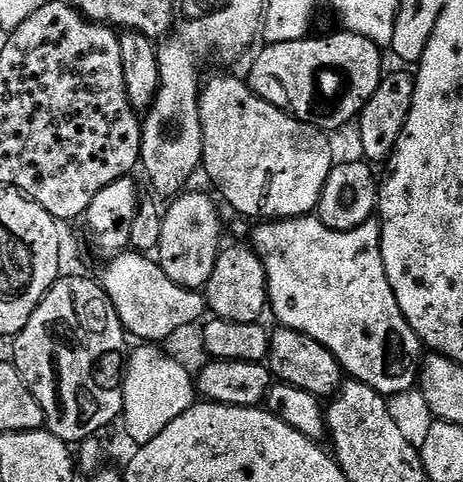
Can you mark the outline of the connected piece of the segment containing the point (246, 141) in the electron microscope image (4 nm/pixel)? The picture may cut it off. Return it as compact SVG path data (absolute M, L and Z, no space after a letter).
M218 75L214 80L207 82L202 88L202 104L200 105L200 117L202 118L202 167L204 175L214 182L214 187L226 198L226 203L238 215L243 215L246 219L253 221L277 221L279 219L300 219L309 216L315 210L322 196L324 185L328 181L328 173L333 169L336 156L330 148L331 136L314 127L311 123L301 123L299 119L289 115L286 111L281 111L276 105L268 105L268 101L263 99L250 88L249 82L245 78L237 79L234 75Z

